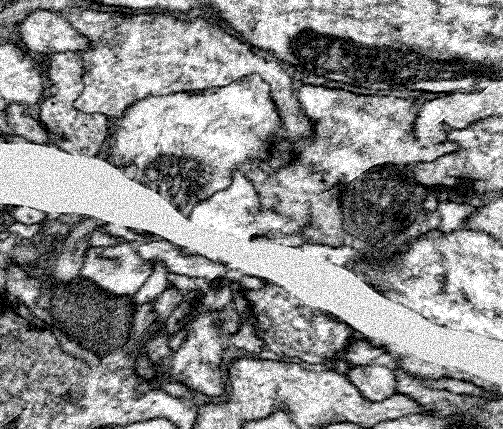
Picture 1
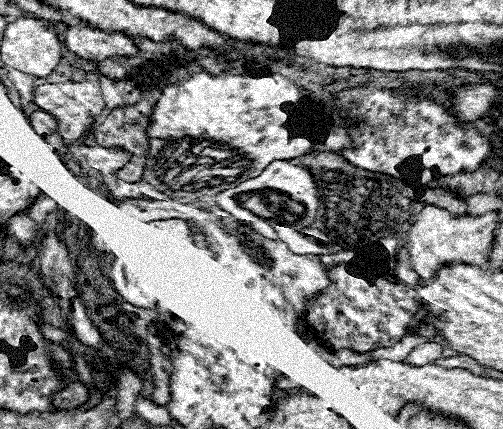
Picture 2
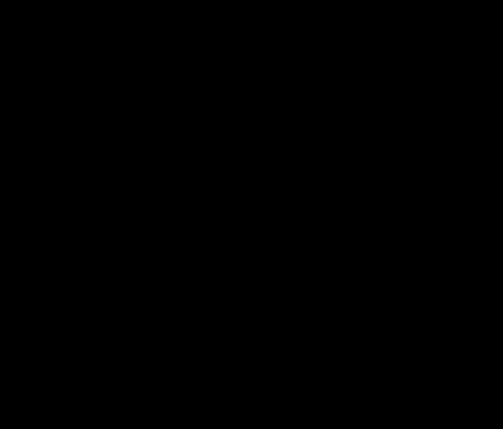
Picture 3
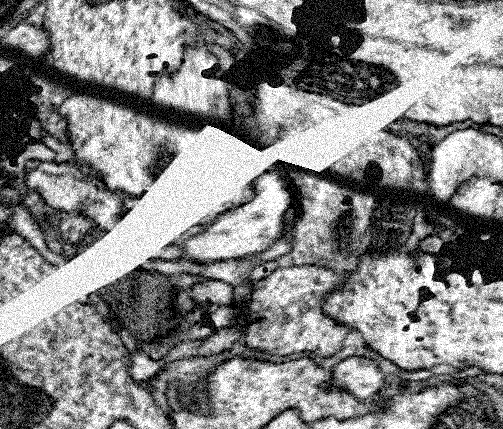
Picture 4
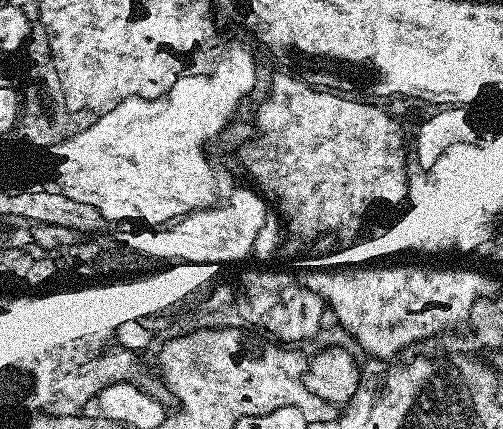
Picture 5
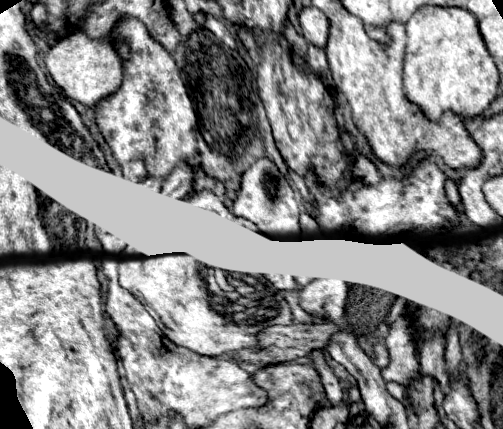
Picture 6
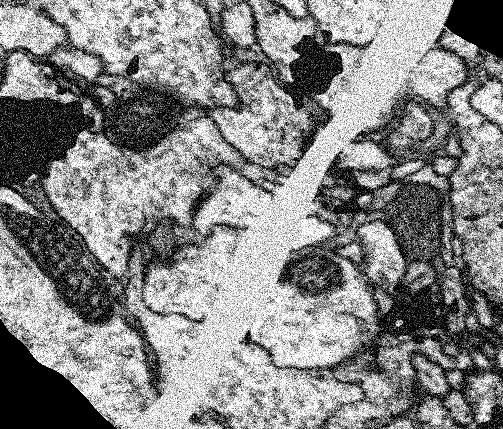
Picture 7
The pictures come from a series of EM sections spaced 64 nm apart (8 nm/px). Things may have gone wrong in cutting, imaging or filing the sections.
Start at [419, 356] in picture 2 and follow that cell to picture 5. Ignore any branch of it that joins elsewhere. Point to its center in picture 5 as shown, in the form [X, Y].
[331, 379]

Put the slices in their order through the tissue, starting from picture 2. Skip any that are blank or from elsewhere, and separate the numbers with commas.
2, 6, 1, 7, 4, 5

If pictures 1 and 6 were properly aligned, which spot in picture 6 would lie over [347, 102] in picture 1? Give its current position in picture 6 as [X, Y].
[133, 169]

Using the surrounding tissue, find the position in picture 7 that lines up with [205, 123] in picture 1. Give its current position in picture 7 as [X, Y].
[202, 287]

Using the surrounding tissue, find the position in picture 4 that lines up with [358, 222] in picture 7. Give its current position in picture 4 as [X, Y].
[183, 268]

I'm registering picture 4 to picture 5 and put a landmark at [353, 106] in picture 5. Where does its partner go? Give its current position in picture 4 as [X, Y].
[340, 102]

